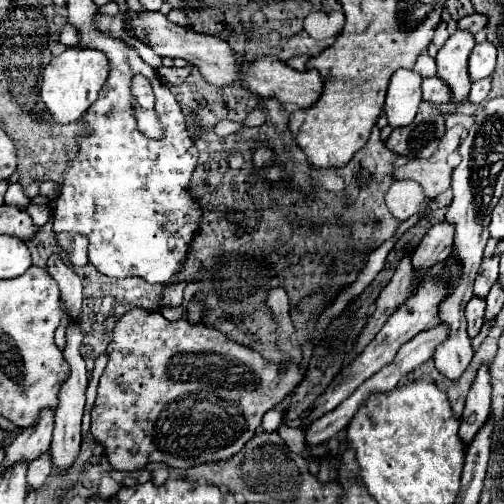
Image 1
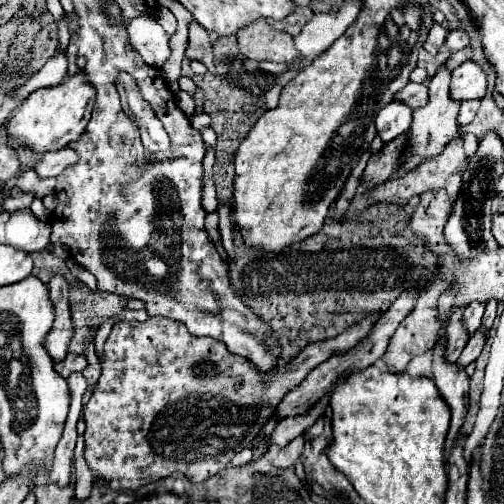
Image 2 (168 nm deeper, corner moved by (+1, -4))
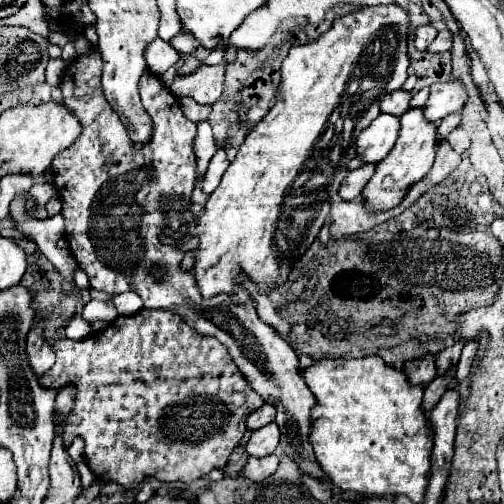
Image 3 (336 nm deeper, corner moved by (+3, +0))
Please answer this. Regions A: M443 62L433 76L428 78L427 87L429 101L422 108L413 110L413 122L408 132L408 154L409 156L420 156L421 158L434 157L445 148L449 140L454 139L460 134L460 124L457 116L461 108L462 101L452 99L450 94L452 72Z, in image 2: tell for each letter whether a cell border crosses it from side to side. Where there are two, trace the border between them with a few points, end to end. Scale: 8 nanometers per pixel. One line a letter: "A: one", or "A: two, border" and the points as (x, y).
A: one

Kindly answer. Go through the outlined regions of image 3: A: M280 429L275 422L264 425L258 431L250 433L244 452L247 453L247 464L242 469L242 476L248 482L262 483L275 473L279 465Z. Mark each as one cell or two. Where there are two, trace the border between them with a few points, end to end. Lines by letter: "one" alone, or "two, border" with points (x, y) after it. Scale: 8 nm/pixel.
A: two, border (276, 453), (268, 454), (265, 457), (248, 457)

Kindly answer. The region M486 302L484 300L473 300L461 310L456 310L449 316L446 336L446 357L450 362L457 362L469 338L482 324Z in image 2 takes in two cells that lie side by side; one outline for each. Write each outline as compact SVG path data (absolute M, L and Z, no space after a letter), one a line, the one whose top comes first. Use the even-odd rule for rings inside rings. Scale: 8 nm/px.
M473 300L468 303L460 311L462 312L462 319L468 324L469 336L475 333L476 329L482 324L486 302L484 300Z
M456 310L449 316L447 328L444 330L447 345L446 357L450 362L457 362L470 338L468 324L462 319L460 310Z

